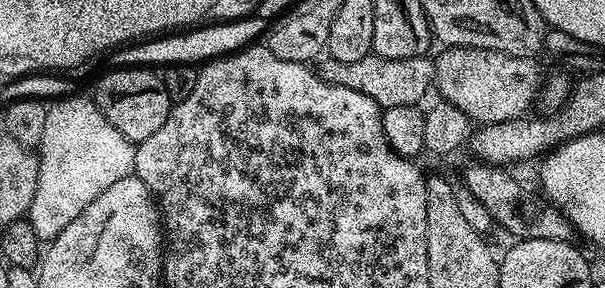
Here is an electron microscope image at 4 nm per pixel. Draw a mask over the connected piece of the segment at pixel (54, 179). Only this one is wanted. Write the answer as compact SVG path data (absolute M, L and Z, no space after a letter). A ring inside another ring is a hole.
M65 96L47 108L44 135L38 157L36 195L30 204L28 220L40 239L53 239L112 183L134 172L135 142L129 141L98 109L89 96Z

